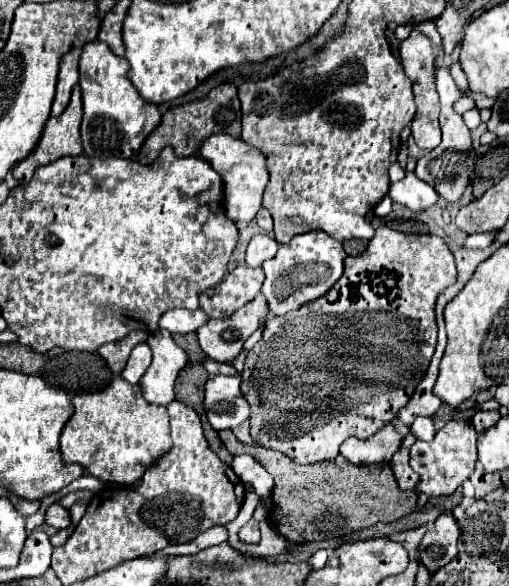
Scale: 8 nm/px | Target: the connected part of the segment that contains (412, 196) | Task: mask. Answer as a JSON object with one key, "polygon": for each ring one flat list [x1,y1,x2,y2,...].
{"polygon":[[406,172,406,176,400,182,390,184,388,194,394,202,404,204,412,212,426,210,428,206,438,202,438,192,434,190,434,186,424,184,424,180,420,180,414,172]]}

